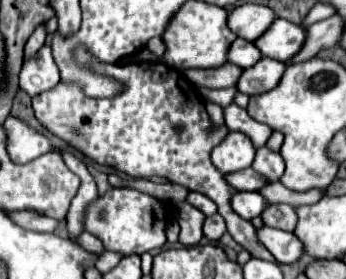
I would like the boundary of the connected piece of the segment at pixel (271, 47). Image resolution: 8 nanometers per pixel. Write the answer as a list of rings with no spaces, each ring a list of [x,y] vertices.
[[[277,20],[273,26],[255,42],[255,46],[261,50],[263,56],[275,58],[279,62],[291,62],[291,58],[303,48],[307,34],[305,28],[299,24],[291,24],[289,20]]]

